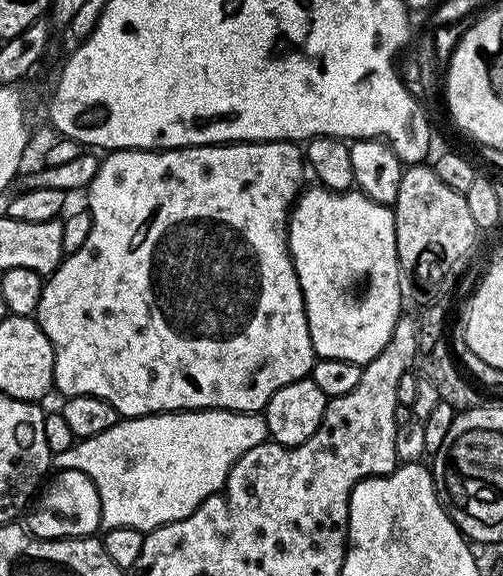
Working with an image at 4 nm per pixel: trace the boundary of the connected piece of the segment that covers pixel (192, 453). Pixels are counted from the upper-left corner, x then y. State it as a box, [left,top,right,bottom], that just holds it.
[53,409,268,531]

